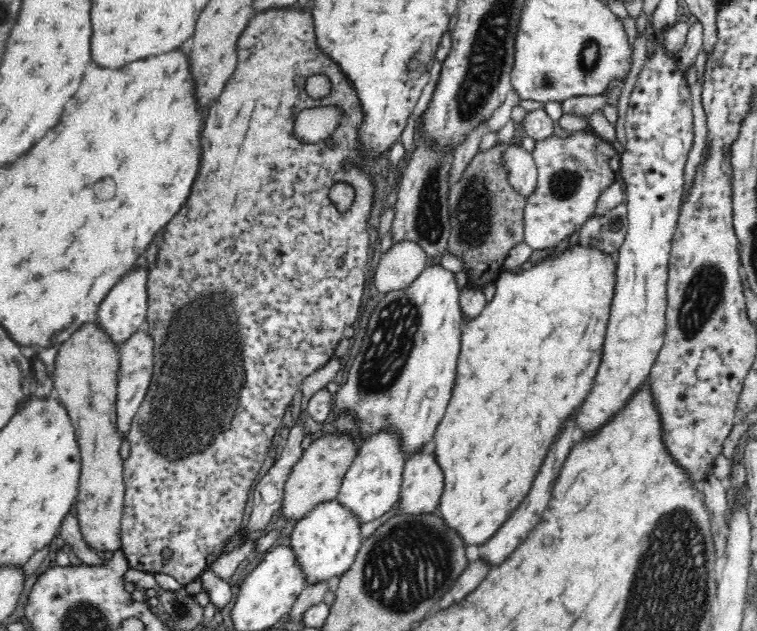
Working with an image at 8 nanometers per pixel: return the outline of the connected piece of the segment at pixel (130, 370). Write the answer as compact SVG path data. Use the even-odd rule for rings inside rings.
M146 330L138 331L129 336L128 340L125 340L118 347L119 380L116 384L114 407L116 407L116 431L122 438L126 438L136 410L142 404L148 390L148 384L152 381L154 367L154 355L152 354L154 354L154 341L146 333Z

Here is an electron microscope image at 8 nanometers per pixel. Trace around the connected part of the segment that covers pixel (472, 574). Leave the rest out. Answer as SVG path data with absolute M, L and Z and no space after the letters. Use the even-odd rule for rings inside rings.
M483 558L482 560L468 560L466 568L462 570L462 574L456 580L456 584L452 586L452 590L440 599L440 608L446 608L446 606L462 600L466 594L470 594L486 578L488 572L490 572L490 568L488 568L488 564L484 564Z

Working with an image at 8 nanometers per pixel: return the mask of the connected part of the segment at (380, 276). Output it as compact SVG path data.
M400 242L382 255L376 268L374 284L380 295L406 289L426 270L427 255L415 242Z

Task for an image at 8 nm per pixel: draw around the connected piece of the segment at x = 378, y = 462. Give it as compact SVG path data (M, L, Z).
M378 431L369 439L362 441L362 446L346 471L338 496L335 498L354 514L358 525L382 517L398 502L405 459L396 433Z

